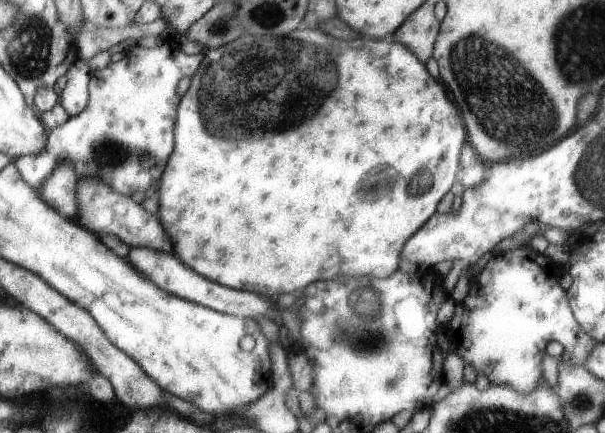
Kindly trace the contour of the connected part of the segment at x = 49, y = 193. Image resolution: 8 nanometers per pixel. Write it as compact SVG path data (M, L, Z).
M71 161L60 165L49 180L45 181L45 188L41 191L43 198L62 214L62 217L78 218L77 206L77 173Z

